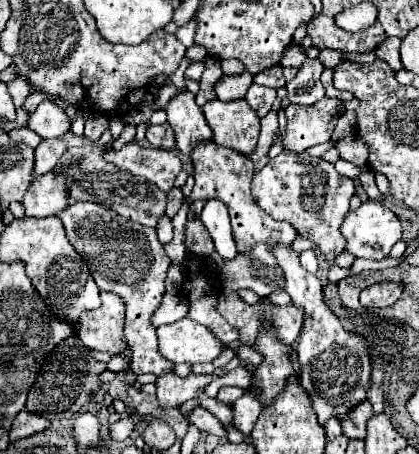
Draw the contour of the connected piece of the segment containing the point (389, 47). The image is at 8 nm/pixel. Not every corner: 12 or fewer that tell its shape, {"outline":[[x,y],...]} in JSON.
{"outline":[[387,38],[375,50],[395,72],[403,68],[399,38]]}

